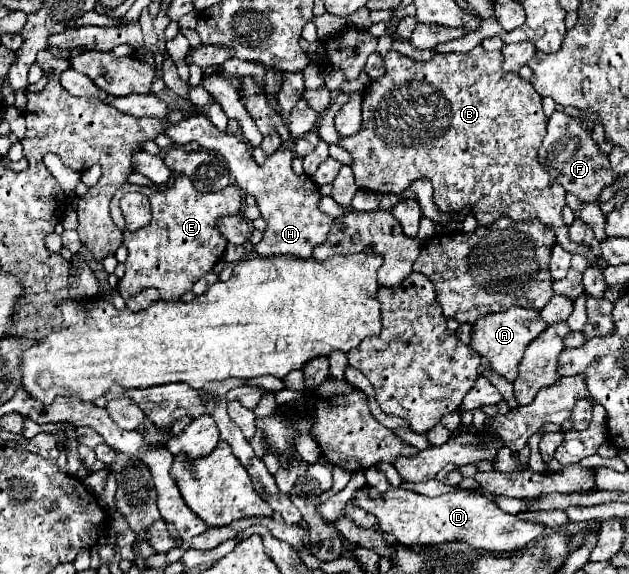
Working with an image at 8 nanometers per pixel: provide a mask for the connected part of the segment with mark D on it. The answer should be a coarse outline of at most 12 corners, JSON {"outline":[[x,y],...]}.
{"outline":[[356,491],[406,547],[462,541],[506,555],[544,537],[476,491]]}

